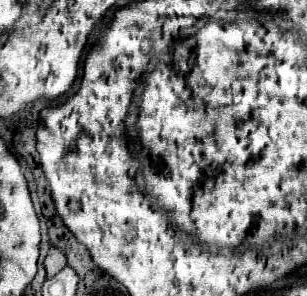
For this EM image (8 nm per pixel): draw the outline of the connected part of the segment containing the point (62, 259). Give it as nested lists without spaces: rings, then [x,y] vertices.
[[[52,246],[52,248],[48,250],[48,254],[46,254],[44,266],[46,266],[48,276],[56,276],[56,274],[66,266],[66,256],[64,256],[64,252]]]

